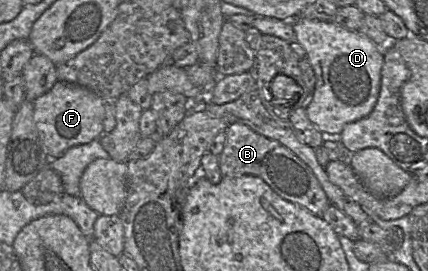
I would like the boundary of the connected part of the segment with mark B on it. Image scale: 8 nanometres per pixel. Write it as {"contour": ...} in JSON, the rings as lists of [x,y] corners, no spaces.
{"contour":[[[231,124],[225,130],[226,143],[218,156],[223,177],[253,175],[263,179],[280,197],[321,217],[331,205],[318,179],[299,157],[276,140],[256,133],[244,124]]]}

